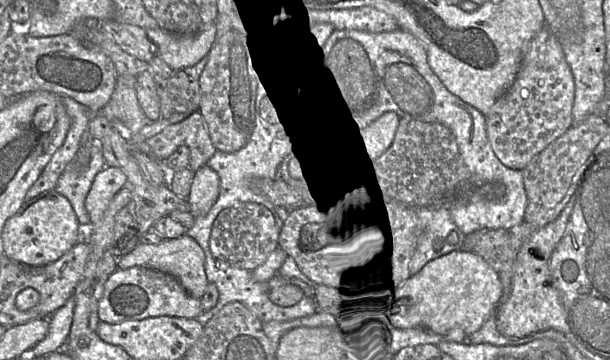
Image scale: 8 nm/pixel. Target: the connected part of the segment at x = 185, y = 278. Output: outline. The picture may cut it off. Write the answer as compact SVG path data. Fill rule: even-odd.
M187 234L174 239L163 239L158 244L138 243L129 253L117 260L118 269L127 269L134 266L156 269L174 276L186 292L200 299L208 284L204 268L205 255L201 246Z

